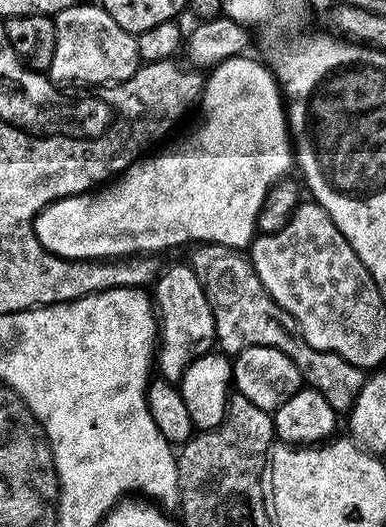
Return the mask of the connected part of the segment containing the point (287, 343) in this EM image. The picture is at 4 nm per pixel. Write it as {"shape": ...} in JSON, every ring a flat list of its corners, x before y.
{"shape":[[242,264,237,267,236,273,238,284,242,287,242,342,264,342,267,351,280,348,280,352,284,352,284,356,288,356,288,360,292,360,292,364,300,368,303,383,309,389,320,391,324,400,328,400,328,404,332,404,334,410,339,412,353,410,366,384,367,371,348,364,348,360,340,356,325,354,311,348,289,325,282,326,283,319,280,317,277,304,271,300,270,294,260,284,253,269,249,265]]}

